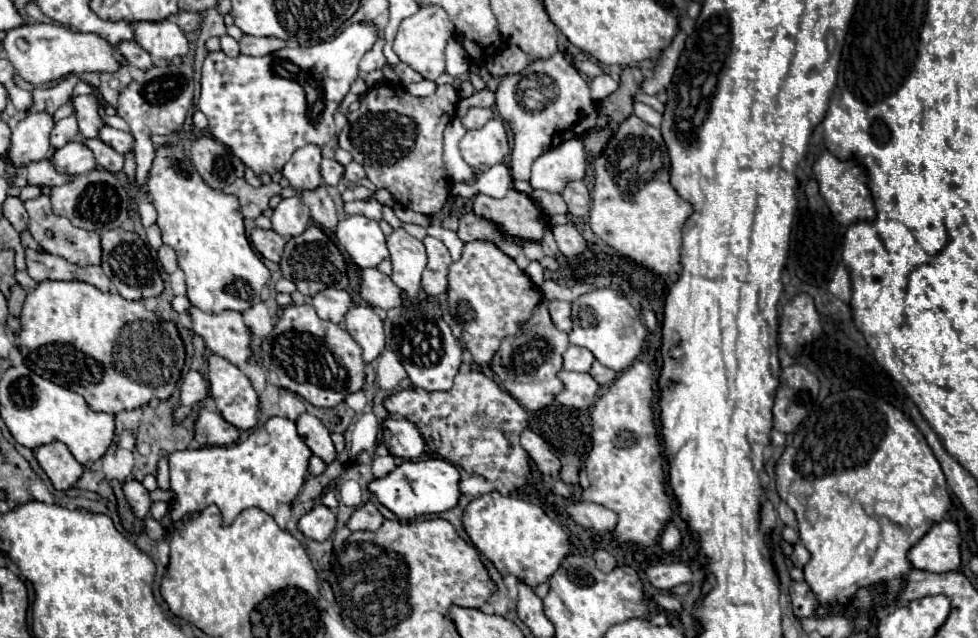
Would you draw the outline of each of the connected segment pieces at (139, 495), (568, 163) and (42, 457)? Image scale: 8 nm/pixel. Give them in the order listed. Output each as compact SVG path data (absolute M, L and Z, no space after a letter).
M127 480L123 484L123 494L133 510L133 514L137 518L145 518L147 512L149 512L149 506L151 506L151 500L149 500L149 492L141 486L141 482L137 480Z
M571 138L547 150L533 162L531 188L561 194L573 180L582 180L587 169L583 138Z
M63 442L35 448L35 458L43 472L49 476L55 490L71 488L83 474L83 466L73 458L73 454Z

